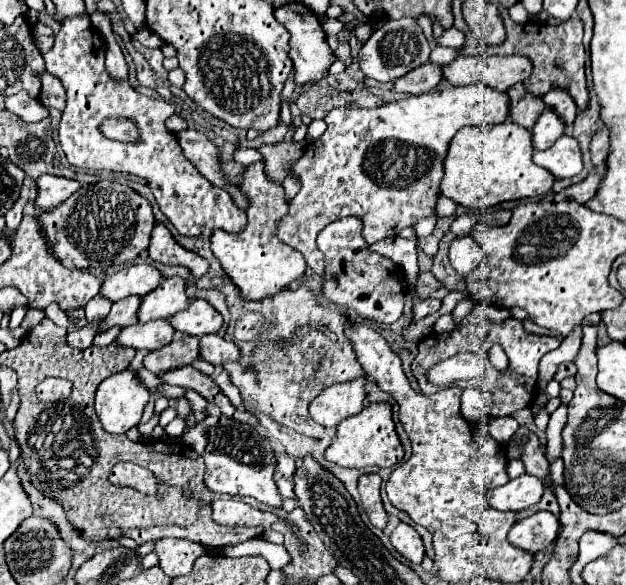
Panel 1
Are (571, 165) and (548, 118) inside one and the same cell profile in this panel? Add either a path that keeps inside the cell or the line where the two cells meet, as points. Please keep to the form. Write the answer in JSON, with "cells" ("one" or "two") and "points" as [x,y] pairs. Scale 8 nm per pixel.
{"cells":"two","points":[[534,150],[549,149],[561,135],[565,134]]}

